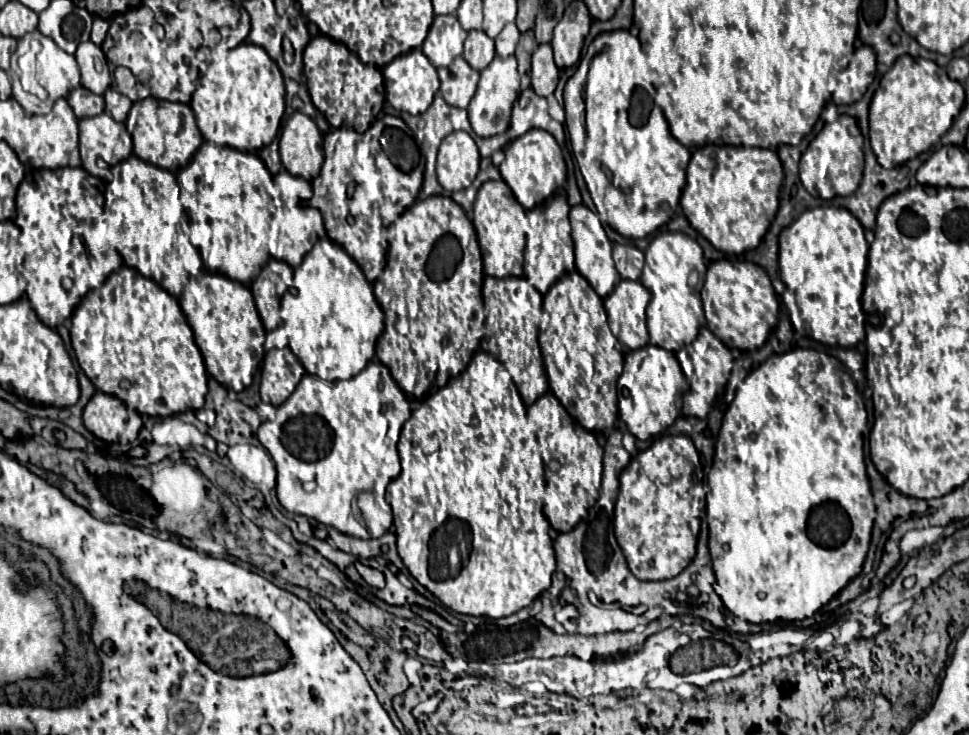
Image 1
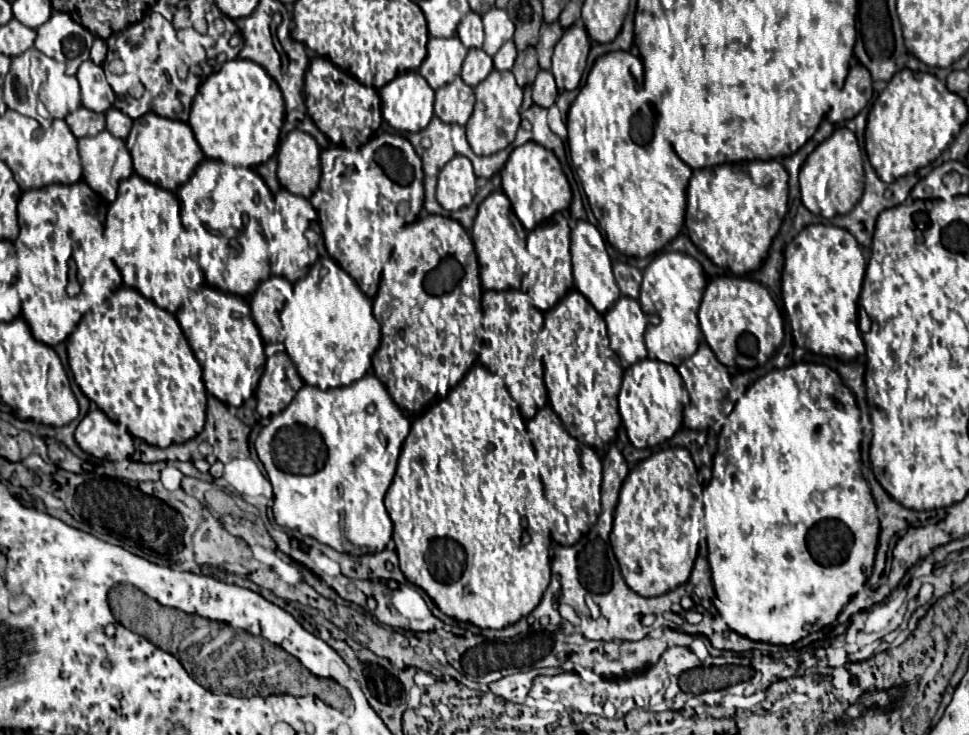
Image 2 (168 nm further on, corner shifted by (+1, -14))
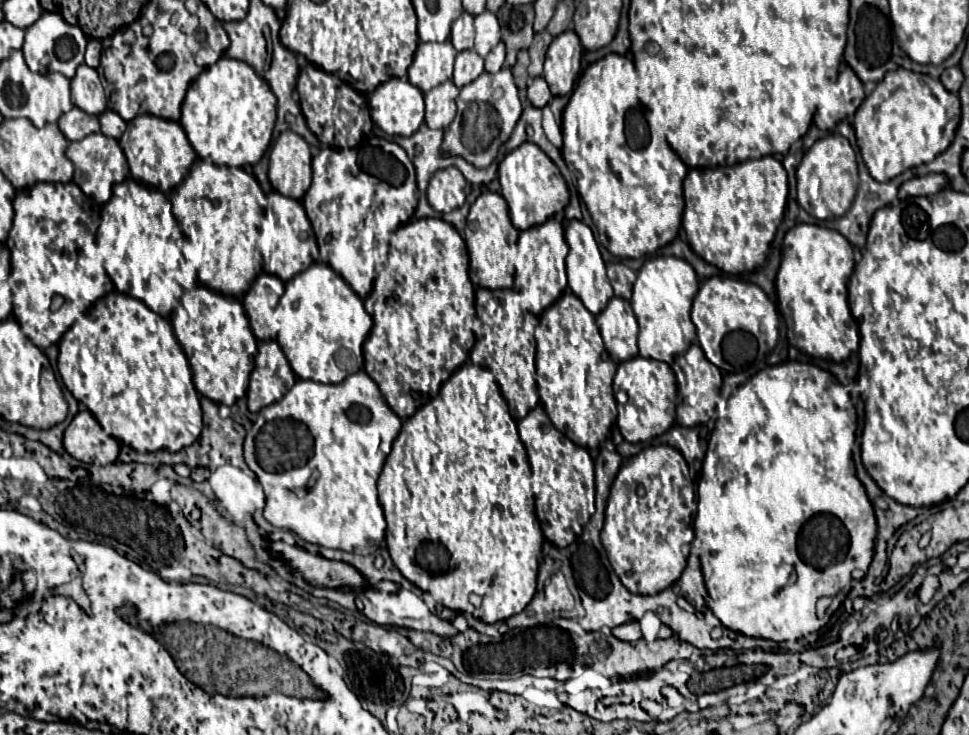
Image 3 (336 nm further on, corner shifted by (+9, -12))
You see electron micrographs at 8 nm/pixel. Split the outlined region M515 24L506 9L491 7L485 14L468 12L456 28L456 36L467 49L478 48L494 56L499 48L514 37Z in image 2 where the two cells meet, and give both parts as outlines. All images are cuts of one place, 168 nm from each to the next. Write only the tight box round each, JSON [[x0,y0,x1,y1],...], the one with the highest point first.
[[482,7,515,56],[456,12,484,49]]

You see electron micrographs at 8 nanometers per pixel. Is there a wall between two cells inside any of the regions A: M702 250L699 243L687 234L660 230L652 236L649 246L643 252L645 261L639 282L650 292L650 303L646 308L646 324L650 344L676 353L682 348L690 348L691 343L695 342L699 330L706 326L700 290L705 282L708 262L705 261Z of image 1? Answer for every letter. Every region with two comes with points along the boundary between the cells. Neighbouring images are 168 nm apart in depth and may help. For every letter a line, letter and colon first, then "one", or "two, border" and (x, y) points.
A: one

